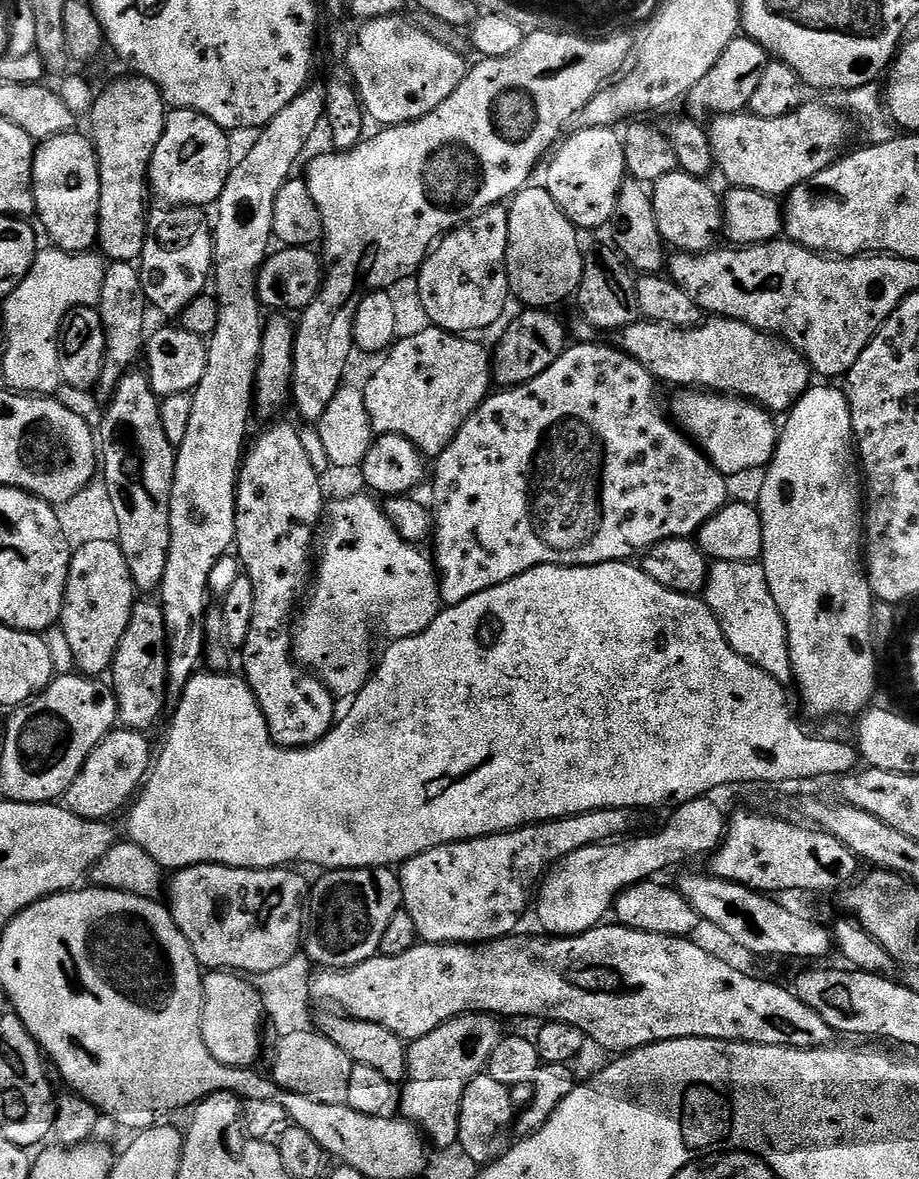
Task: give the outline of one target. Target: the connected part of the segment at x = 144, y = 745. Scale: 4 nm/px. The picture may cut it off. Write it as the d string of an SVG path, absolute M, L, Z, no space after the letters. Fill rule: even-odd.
M123 726L107 732L94 746L90 758L82 766L78 778L70 782L70 790L64 797L63 803L69 812L78 814L83 820L107 821L108 816L115 812L123 813L129 807L130 801L141 791L142 785L148 778L148 773L154 764L154 748L148 741L149 737L143 732L135 732L132 728Z

